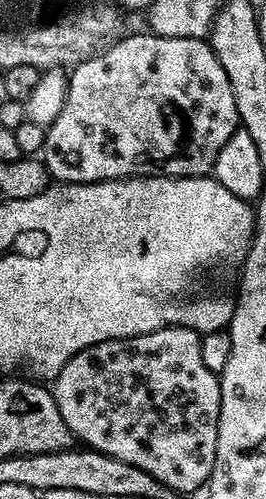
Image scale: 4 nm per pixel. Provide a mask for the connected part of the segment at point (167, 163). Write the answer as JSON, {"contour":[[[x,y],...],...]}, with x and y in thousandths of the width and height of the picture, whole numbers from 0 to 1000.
{"contour":[[[496,64],[451,80],[440,80],[425,90],[395,98],[372,108],[338,114],[323,122],[312,122],[289,132],[267,138],[252,158],[252,180],[244,208],[229,216],[226,228],[214,230],[211,242],[177,255],[169,293],[158,303],[158,323],[173,333],[177,347],[222,367],[282,367],[282,369],[350,369],[361,363],[406,361],[417,357],[485,357],[496,353],[541,353],[541,351],[620,351],[620,353],[771,353],[801,339],[812,325],[812,309],[827,301],[827,293],[842,293],[842,285],[872,273],[880,265],[898,263],[902,242],[895,236],[895,222],[887,220],[887,196],[872,196],[872,172],[857,164],[857,148],[842,140],[842,132],[827,130],[823,118],[812,116],[808,104],[793,98],[786,82],[767,76],[752,78],[699,78],[699,76],[617,76],[613,72],[590,72],[568,64],[541,64],[541,68],[519,68],[519,64]]]}

